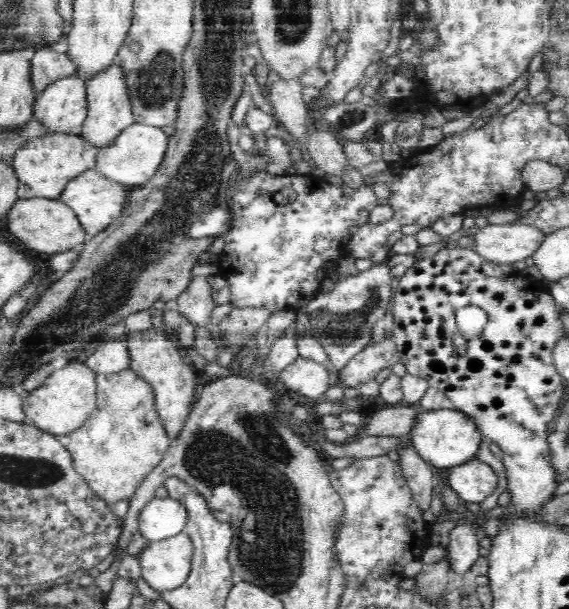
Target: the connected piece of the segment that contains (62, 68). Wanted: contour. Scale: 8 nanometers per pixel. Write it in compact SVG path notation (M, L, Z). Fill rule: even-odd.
M46 45L30 54L32 62L32 81L36 91L41 94L51 83L79 71L79 62L64 51L54 50Z

